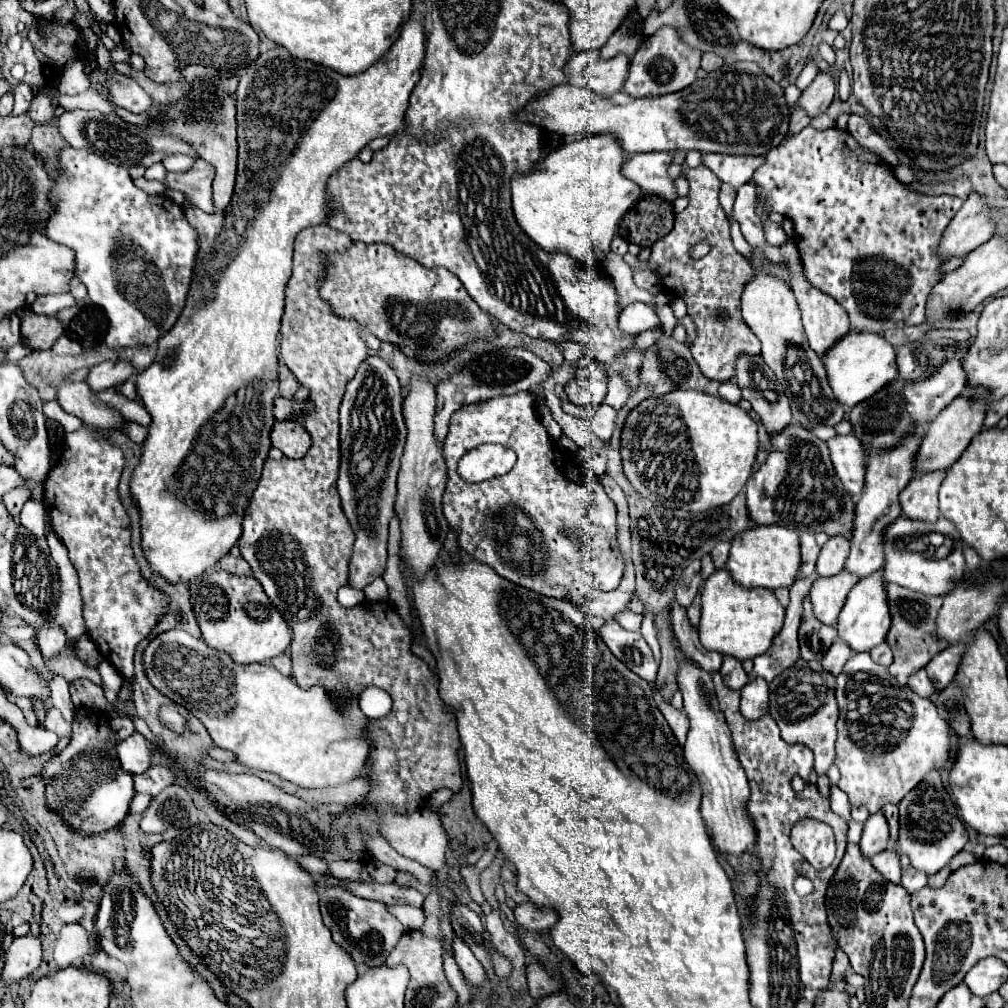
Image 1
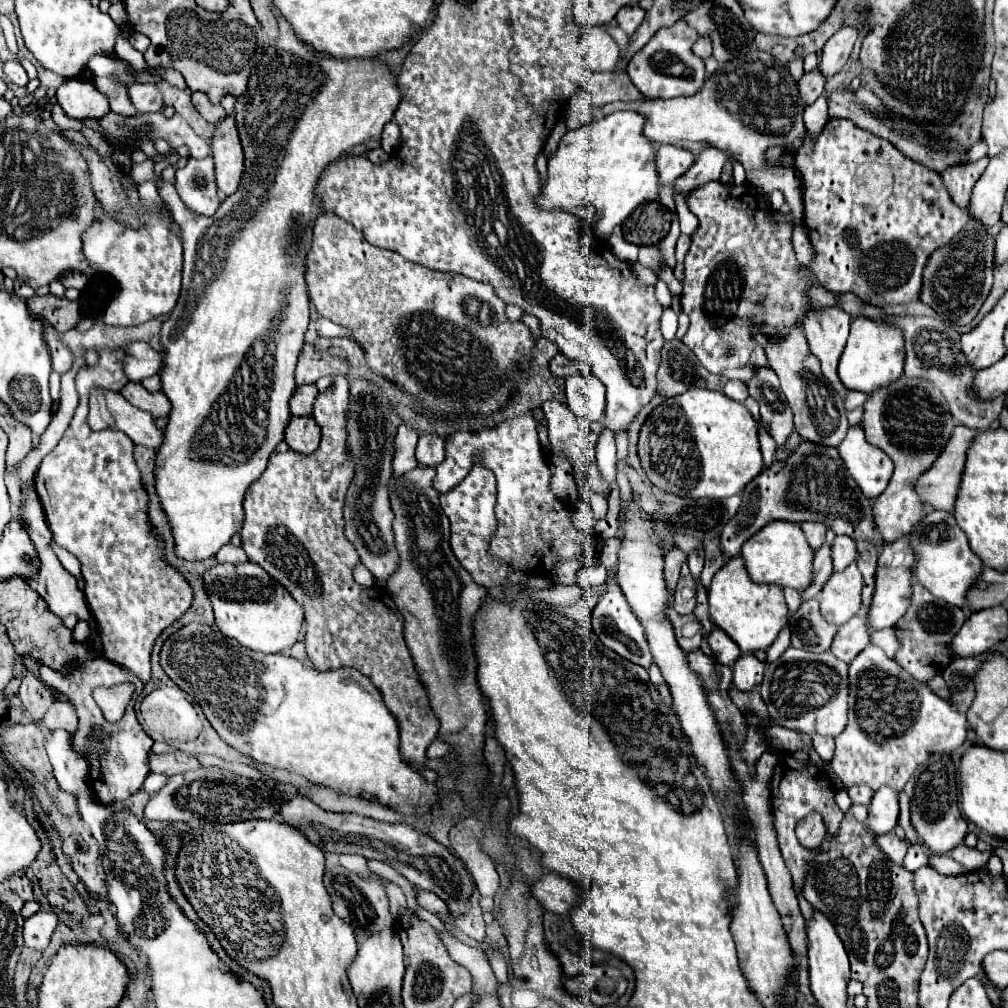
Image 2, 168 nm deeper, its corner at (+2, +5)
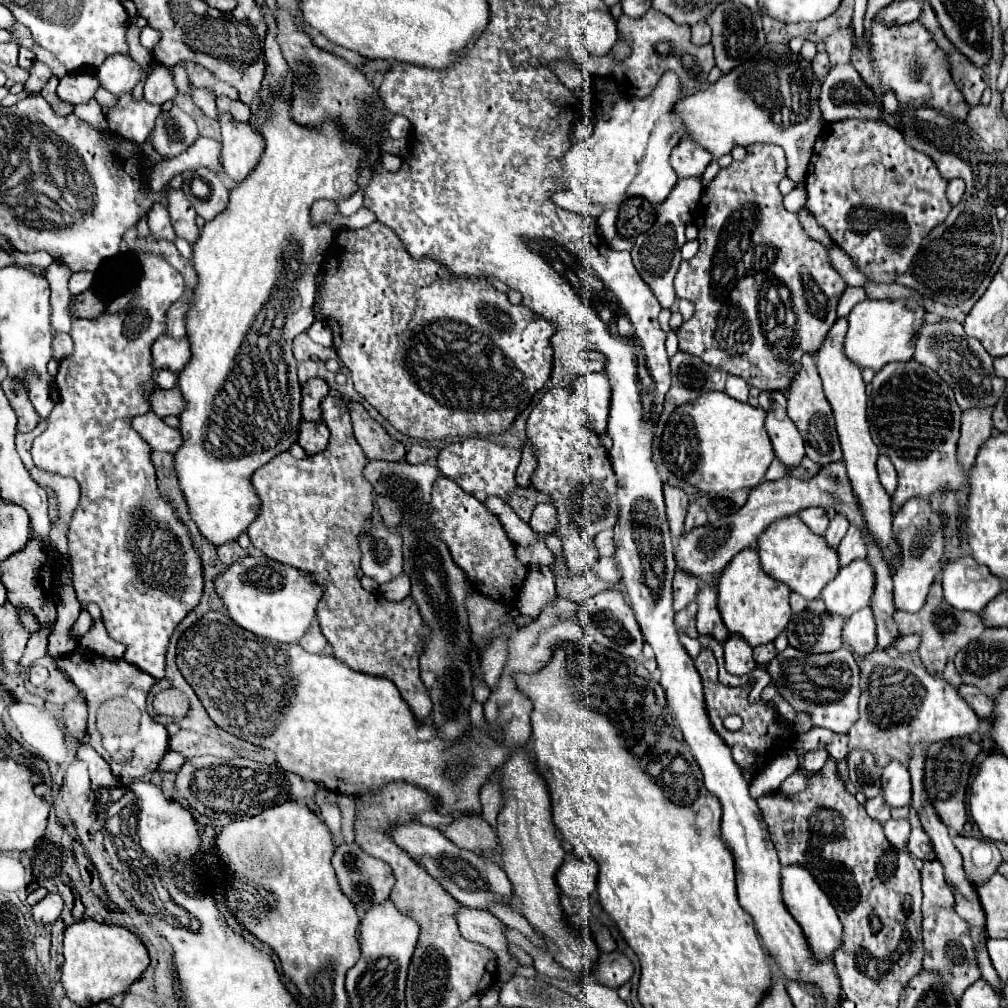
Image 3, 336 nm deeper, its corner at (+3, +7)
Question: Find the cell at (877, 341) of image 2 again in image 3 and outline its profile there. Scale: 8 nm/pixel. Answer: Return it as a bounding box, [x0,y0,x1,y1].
[844,298,926,370]

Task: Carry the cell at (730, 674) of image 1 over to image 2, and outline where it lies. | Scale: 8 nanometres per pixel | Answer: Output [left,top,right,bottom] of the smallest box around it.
[709,628,741,666]

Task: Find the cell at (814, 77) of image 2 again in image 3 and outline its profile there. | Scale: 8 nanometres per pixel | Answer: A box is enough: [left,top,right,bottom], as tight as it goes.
[812,50,830,78]

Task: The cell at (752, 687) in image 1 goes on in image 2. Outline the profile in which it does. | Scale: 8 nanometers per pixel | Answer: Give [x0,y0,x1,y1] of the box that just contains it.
[733,654,765,692]

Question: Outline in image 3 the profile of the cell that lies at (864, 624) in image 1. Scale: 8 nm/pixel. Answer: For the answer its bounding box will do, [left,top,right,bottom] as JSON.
[894,500,944,612]

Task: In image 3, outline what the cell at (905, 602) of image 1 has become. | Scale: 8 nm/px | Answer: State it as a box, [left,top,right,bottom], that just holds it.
[896,578,984,686]

